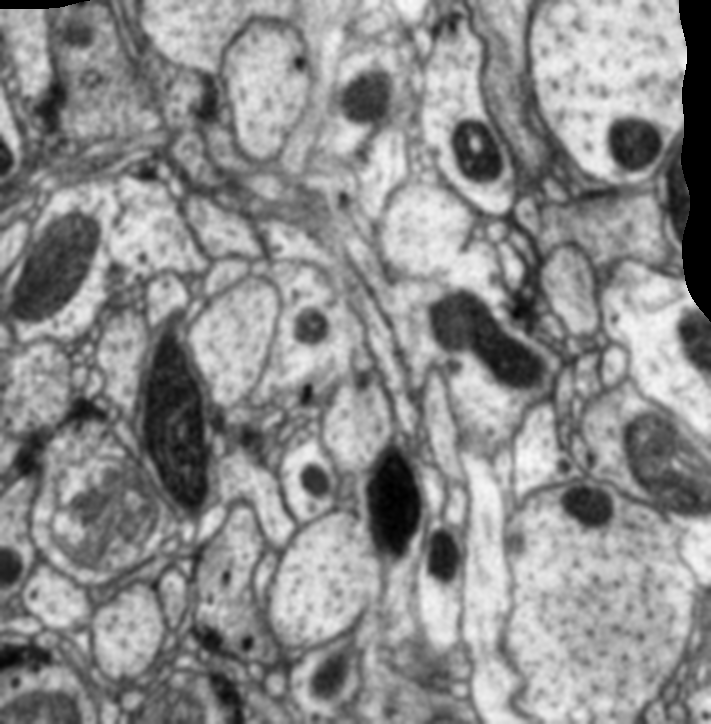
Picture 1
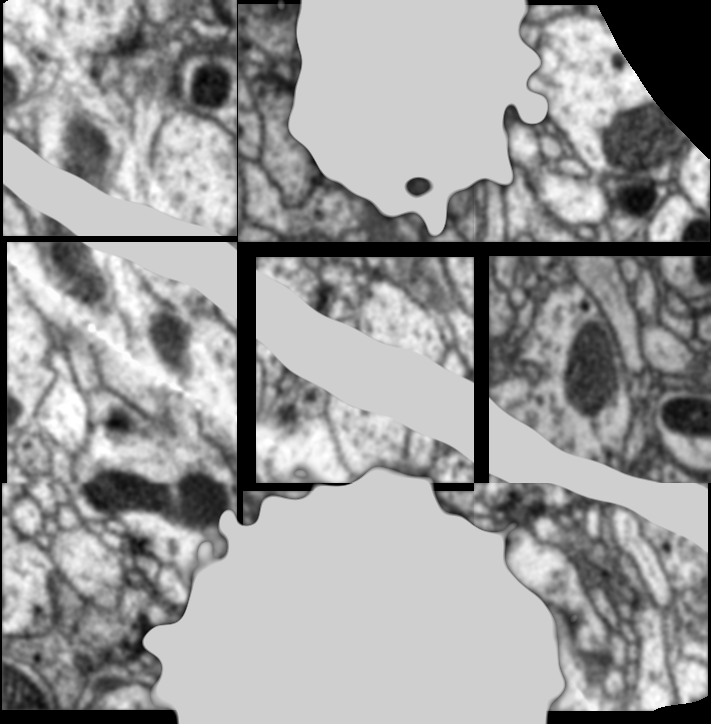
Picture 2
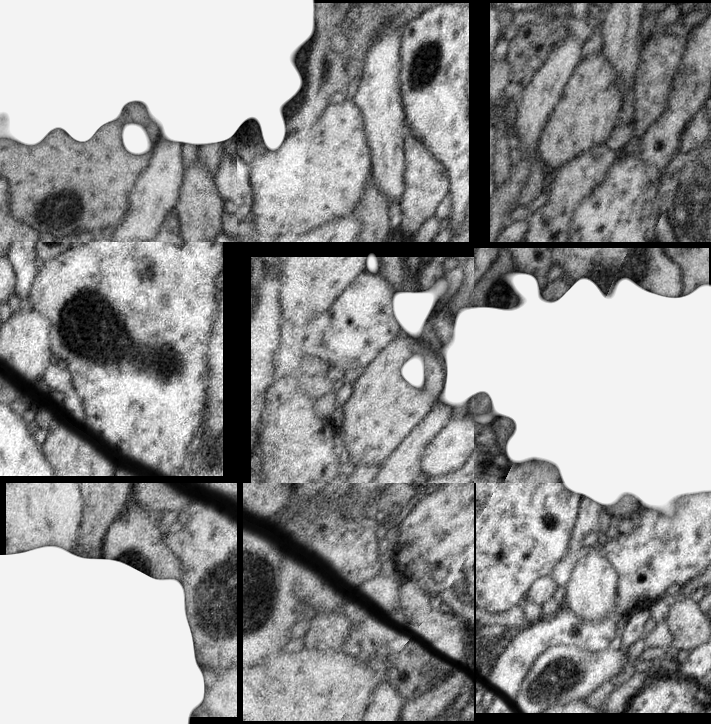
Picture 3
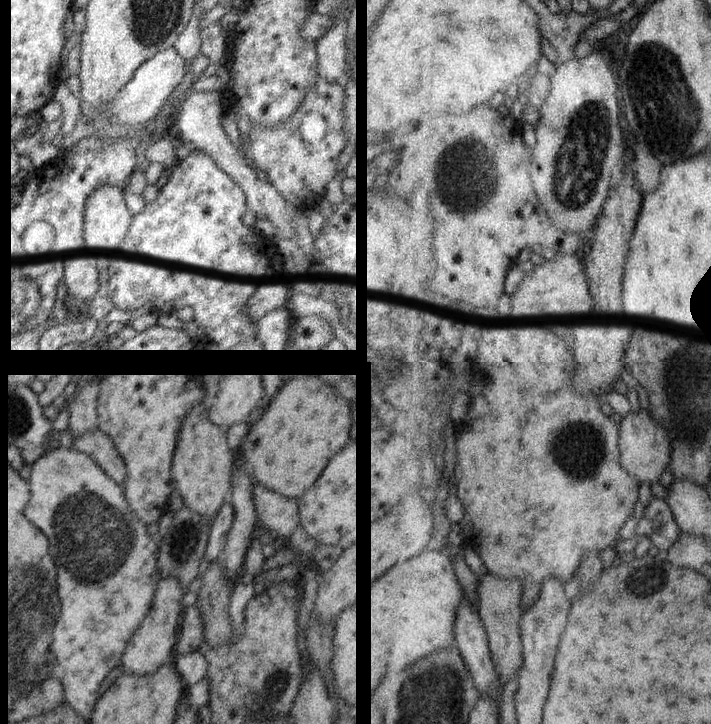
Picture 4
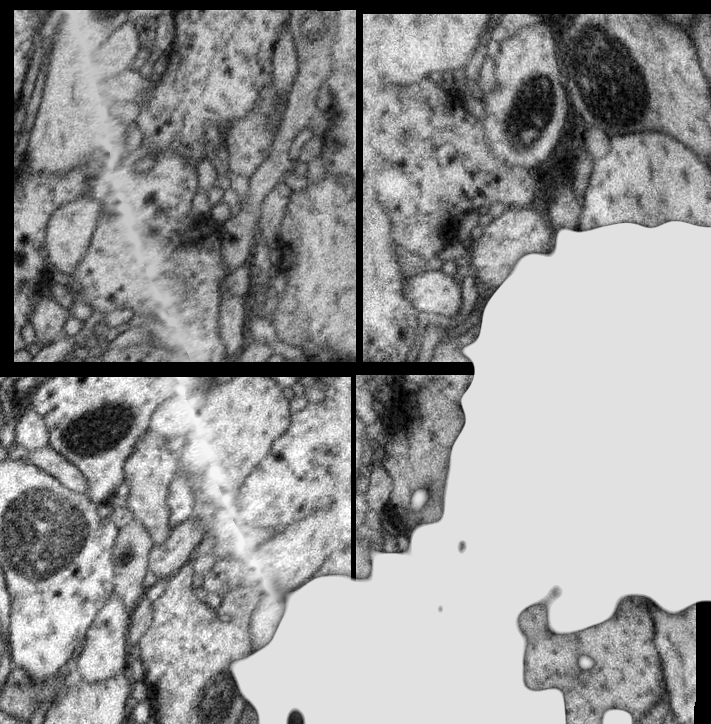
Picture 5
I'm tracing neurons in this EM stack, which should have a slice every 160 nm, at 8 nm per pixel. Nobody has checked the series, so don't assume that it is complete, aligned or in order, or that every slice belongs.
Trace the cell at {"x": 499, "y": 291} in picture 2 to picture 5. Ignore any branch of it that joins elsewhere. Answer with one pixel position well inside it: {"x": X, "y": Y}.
{"x": 151, "y": 469}

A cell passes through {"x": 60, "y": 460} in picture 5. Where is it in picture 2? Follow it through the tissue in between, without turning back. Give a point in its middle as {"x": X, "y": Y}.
{"x": 596, "y": 270}

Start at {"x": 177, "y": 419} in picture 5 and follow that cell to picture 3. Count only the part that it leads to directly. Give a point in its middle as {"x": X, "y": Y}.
{"x": 454, "y": 443}

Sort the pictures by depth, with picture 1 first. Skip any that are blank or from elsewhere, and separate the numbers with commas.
1, 2, 3, 4, 5

